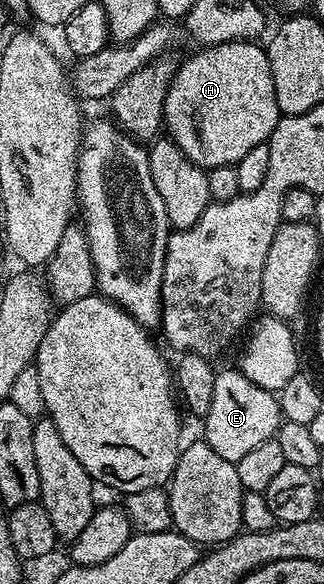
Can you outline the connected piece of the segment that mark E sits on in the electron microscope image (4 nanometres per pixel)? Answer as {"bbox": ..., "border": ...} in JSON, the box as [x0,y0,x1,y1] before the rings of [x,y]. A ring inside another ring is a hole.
{"bbox":[204,367,283,464],"border":[[[237,367],[221,369],[212,390],[212,406],[208,406],[208,414],[204,417],[204,439],[216,454],[220,454],[220,458],[228,458],[228,462],[237,464],[244,454],[260,446],[260,442],[275,439],[283,419],[282,407],[275,393],[256,386],[256,382]]]}

